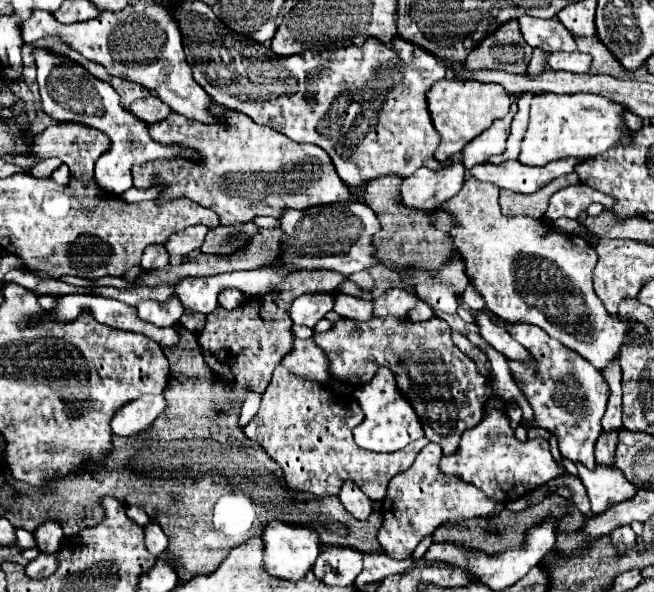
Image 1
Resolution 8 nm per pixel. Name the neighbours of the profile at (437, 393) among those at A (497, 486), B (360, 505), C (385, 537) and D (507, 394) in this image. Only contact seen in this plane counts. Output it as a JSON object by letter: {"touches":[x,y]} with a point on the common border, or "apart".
{"A":{"touches":[462,435]},"B":"apart","C":{"touches":[439,445]},"D":{"touches":[489,387]}}

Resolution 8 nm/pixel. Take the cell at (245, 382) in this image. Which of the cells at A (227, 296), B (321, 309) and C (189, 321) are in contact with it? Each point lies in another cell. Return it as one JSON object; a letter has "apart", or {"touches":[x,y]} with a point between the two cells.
{"A":{"touches":[229,310]},"B":{"touches":[305,294]},"C":{"touches":[204,323]}}

